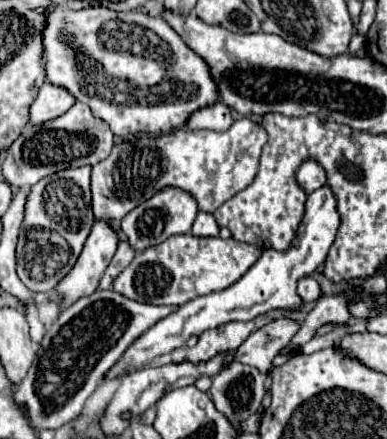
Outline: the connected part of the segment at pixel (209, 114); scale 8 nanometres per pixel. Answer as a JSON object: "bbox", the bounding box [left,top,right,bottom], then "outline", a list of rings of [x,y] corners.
{"bbox":[186,103,234,131],"outline":[[[216,103],[212,107],[204,107],[204,109],[198,109],[196,113],[192,113],[186,127],[190,131],[200,131],[200,129],[226,131],[232,123],[234,123],[234,119],[230,115],[230,109],[224,103]]]}

